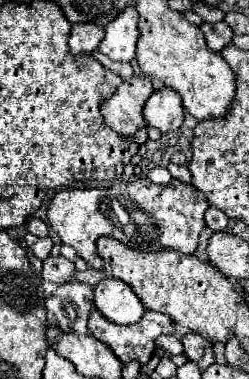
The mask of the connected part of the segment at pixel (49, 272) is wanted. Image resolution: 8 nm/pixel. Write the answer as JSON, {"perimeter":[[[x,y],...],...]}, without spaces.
{"perimeter":[[[48,256],[42,266],[42,278],[54,284],[64,284],[74,278],[74,262],[66,260],[64,256]]]}

